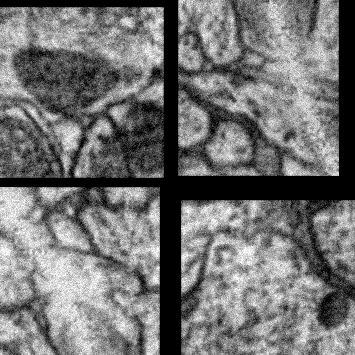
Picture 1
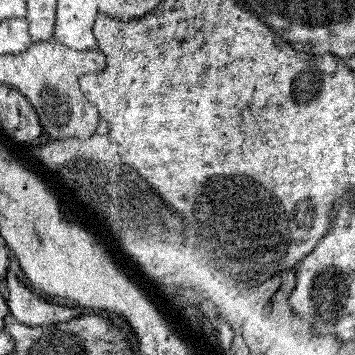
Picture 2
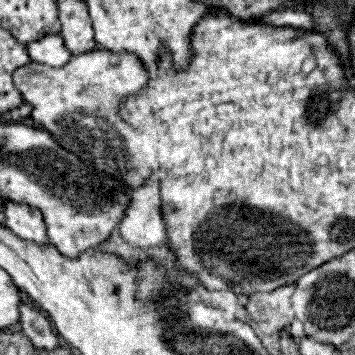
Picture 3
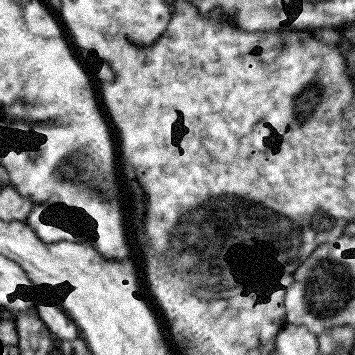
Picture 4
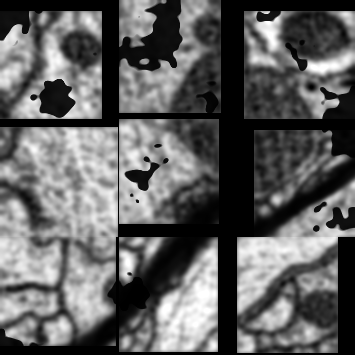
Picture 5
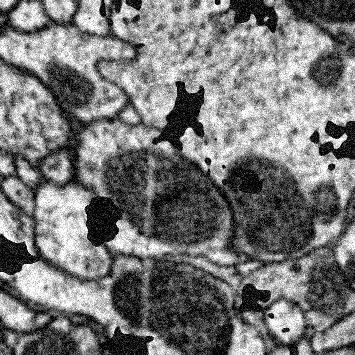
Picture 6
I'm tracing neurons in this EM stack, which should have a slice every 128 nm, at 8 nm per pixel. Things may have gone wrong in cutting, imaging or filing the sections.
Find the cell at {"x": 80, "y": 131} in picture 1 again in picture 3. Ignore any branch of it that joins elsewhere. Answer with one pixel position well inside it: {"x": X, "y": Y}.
{"x": 273, "y": 312}

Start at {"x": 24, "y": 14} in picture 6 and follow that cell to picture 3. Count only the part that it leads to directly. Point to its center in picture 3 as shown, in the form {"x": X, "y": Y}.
{"x": 48, "y": 50}

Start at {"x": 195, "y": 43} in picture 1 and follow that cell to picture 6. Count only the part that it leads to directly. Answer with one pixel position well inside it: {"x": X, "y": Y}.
{"x": 67, "y": 219}

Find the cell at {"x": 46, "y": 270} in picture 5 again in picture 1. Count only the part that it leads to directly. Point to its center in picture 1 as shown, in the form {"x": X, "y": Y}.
{"x": 150, "y": 242}

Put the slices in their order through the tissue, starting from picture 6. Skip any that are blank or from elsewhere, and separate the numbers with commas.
6, 2, 5, 4, 3, 1

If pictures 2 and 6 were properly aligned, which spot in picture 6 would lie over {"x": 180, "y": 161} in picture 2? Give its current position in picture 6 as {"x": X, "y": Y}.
{"x": 208, "y": 147}

